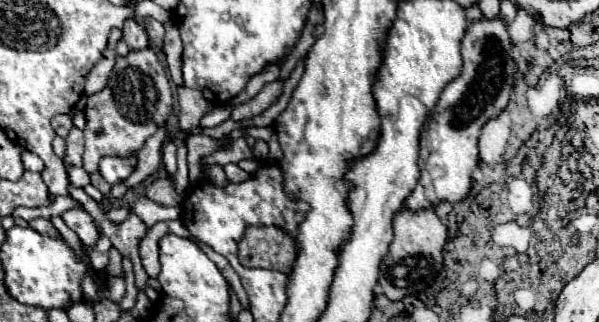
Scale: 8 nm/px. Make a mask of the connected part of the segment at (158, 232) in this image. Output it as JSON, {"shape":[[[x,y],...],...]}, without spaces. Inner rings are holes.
{"shape":[[[165,220],[165,222],[157,222],[153,224],[147,234],[139,240],[139,258],[141,258],[141,264],[145,268],[145,272],[153,278],[157,278],[159,274],[159,256],[157,256],[157,242],[159,238],[163,238],[165,234],[177,234],[177,236],[183,236],[187,238],[189,236],[189,230],[183,226],[181,220]]]}

